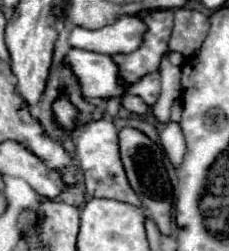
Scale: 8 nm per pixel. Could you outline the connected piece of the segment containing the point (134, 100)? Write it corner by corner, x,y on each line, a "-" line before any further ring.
124,95
122,107
132,111
132,113
138,113
138,115
144,115
148,111
148,105
138,95

